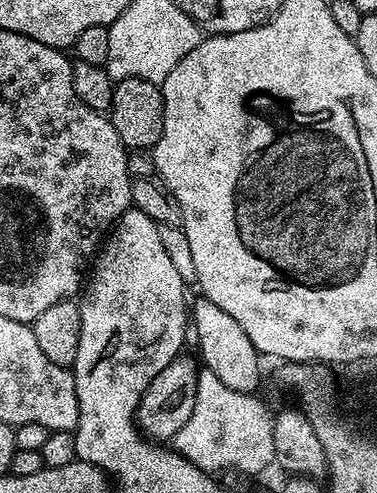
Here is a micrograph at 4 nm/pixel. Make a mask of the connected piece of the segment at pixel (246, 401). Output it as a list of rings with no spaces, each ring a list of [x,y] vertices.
[[[202,367],[197,375],[195,407],[186,425],[174,436],[174,451],[192,462],[196,468],[210,474],[218,474],[217,472],[229,469],[247,474],[263,472],[276,463],[274,415],[274,411],[270,411],[258,395],[231,390],[209,368]]]

